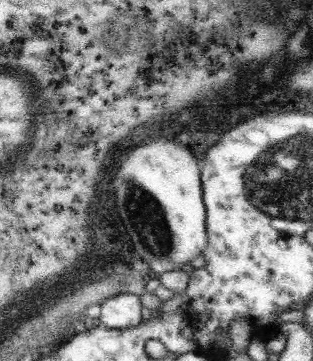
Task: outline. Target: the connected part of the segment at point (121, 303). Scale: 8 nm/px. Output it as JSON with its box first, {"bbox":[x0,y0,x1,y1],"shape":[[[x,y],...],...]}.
{"bbox":[98,293,145,329],"shape":[[[117,293],[101,302],[98,319],[107,329],[131,329],[141,324],[145,317],[138,296]]]}

